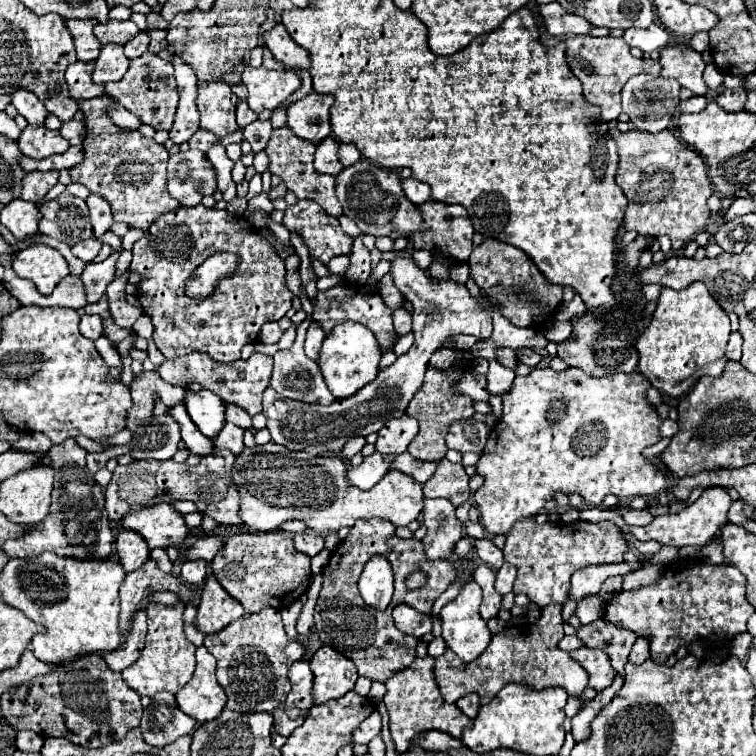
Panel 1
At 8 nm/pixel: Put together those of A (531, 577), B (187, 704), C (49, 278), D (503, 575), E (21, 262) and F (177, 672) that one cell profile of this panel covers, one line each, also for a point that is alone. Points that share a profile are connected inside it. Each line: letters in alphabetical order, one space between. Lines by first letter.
A
B
C E
D
F

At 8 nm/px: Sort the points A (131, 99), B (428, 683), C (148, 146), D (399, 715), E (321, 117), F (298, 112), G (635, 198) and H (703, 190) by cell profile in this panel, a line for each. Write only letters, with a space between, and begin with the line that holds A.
A
B D
C
E F
G H

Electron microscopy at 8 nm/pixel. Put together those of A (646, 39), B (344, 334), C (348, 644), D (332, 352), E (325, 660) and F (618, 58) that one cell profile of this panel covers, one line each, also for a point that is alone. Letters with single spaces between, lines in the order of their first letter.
A
B D
C
E
F

